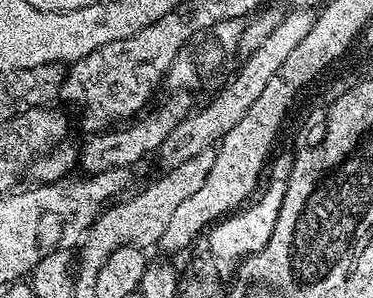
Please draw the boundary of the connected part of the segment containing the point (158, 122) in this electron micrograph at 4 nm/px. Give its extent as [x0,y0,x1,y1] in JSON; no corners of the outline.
[78,91,193,174]

